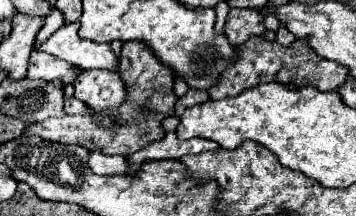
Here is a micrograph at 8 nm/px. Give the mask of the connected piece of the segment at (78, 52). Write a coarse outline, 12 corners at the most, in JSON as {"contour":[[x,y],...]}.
{"contour":[[66,23],[40,49],[84,69],[118,73],[110,45]]}

